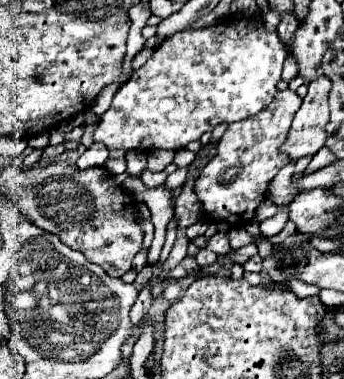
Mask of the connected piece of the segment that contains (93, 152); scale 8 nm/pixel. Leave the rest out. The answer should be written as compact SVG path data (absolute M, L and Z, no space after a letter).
M93 143L79 159L77 159L77 167L79 169L89 169L89 167L103 167L103 163L107 161L109 151L105 145Z

